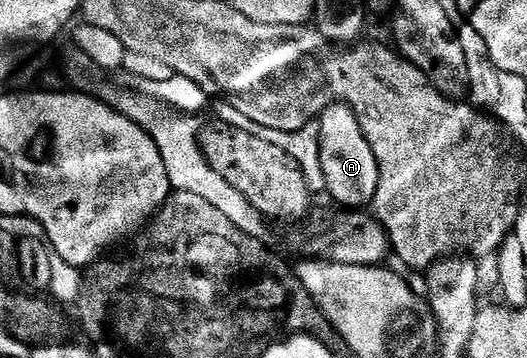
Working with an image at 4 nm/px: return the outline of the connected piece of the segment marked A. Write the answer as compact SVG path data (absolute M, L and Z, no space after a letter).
M334 104L332 106L328 106L324 112L321 114L319 119L319 127L321 126L321 131L317 134L317 158L321 161L321 174L325 177L325 190L330 194L331 197L334 198L335 201L338 202L338 207L341 208L365 208L372 203L373 197L375 196L375 192L379 188L379 164L375 160L375 152L371 152L371 144L367 144L367 136L363 136L363 128L359 124L359 120L355 116L353 112L351 112L351 108L344 104Z

